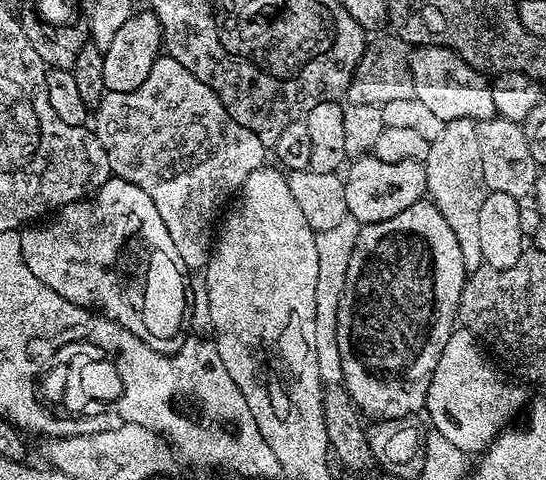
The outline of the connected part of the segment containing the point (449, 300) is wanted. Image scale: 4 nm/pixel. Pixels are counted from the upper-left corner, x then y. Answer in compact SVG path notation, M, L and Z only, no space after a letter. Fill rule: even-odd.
M422 201L411 205L407 209L403 209L403 213L394 215L387 221L379 221L378 223L366 223L357 232L357 240L355 241L355 249L351 253L351 265L347 269L347 285L343 297L339 301L339 321L337 322L337 336L339 337L339 355L343 357L343 373L345 378L343 385L348 389L349 395L353 398L354 403L357 404L362 416L368 417L370 420L376 421L378 419L407 419L416 416L416 411L420 412L425 406L425 398L427 397L427 389L431 385L431 377L435 373L435 365L439 365L439 353L443 353L443 345L447 345L447 337L451 337L451 333L458 326L459 316L457 310L461 304L461 294L463 293L463 285L467 278L467 272L463 265L463 253L459 253L459 241L455 241L455 232L451 229L451 225L447 225L446 218L443 213L439 213L439 209L431 201Z

